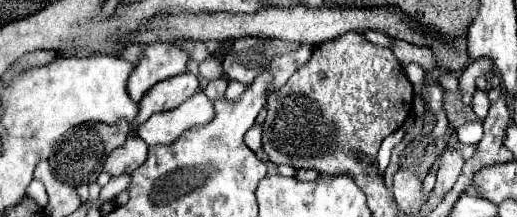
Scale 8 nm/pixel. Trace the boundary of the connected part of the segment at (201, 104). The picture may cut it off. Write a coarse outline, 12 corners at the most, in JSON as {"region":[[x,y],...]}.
{"region":[[203,92],[135,128],[147,146],[171,144],[185,130],[213,118]]}

